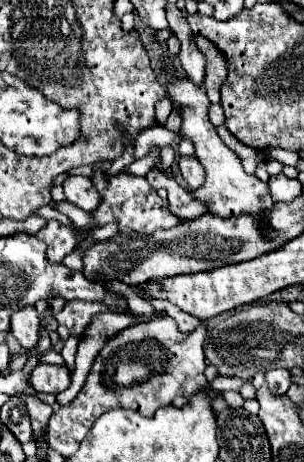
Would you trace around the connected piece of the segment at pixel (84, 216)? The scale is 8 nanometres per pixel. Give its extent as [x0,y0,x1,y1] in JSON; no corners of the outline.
[54,200,94,228]

